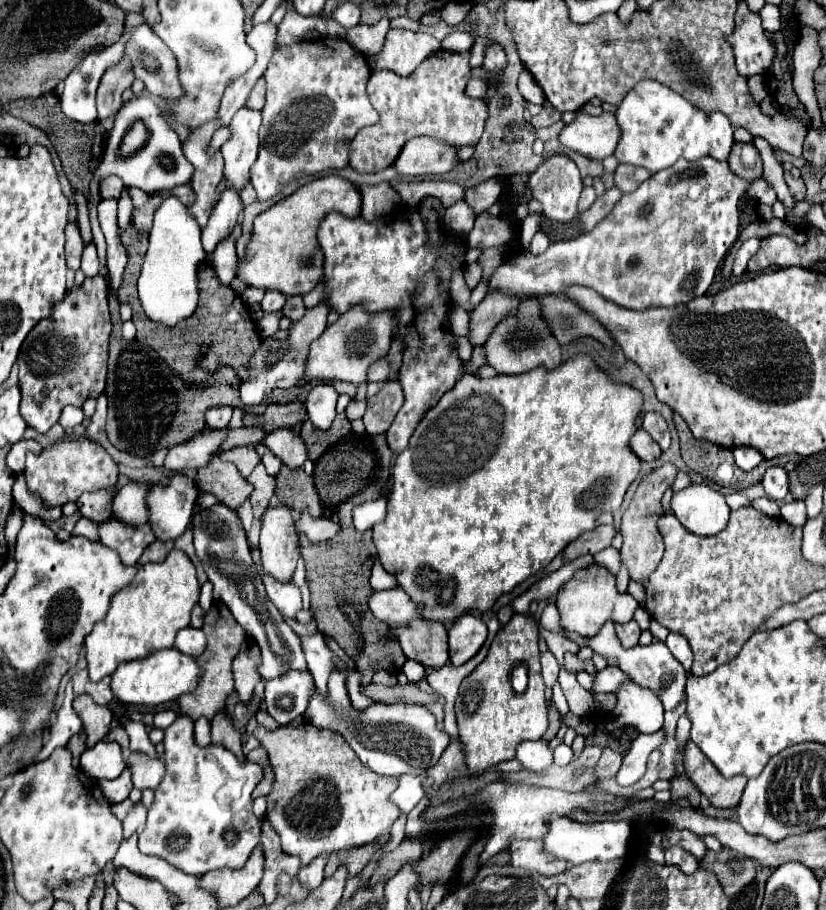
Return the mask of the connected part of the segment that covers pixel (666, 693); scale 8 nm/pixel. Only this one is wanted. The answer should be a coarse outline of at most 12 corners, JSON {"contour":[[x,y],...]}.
{"contour":[[555,603],[539,623],[653,689],[665,711],[685,697],[687,671],[663,643],[621,649],[613,623],[591,639],[559,623]]}

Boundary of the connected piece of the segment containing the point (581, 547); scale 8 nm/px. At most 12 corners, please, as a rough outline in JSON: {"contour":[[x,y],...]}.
{"contour":[[615,527],[585,531],[565,549],[563,565],[611,545]]}

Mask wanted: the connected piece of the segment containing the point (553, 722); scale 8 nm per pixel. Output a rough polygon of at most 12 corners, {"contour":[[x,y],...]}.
{"contour":[[549,705],[549,729],[541,739],[552,740],[561,727],[561,715]]}

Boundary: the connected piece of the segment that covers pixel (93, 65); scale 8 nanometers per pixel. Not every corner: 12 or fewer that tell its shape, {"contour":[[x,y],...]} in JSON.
{"contour":[[127,38],[87,55],[65,79],[63,113],[97,121],[97,85]]}

